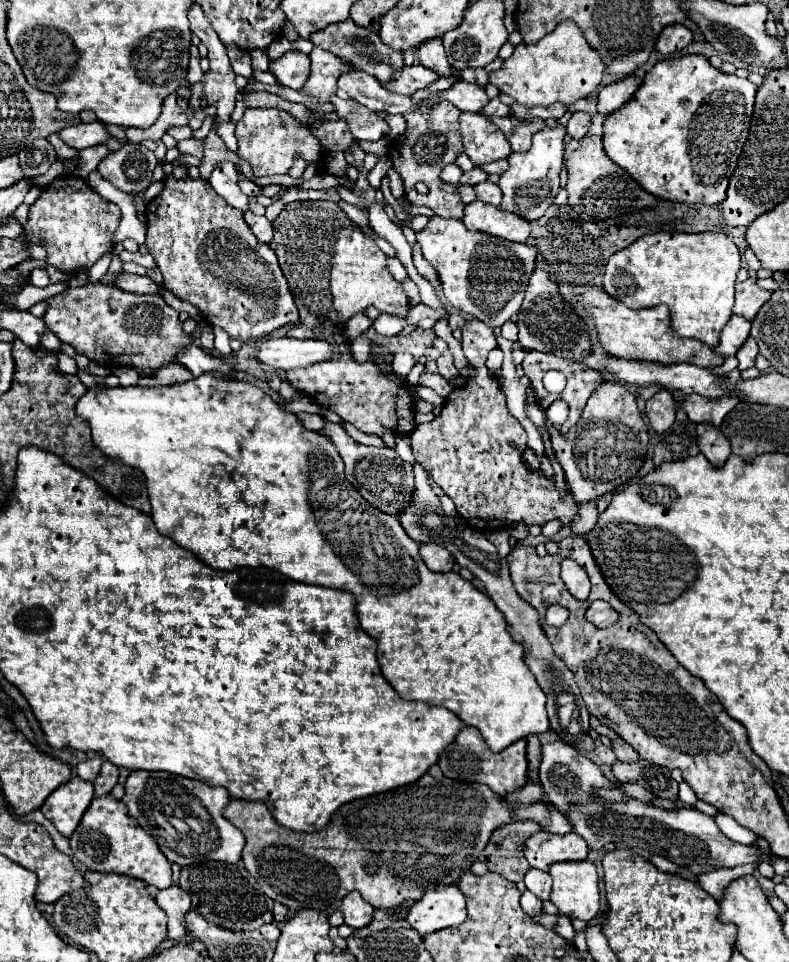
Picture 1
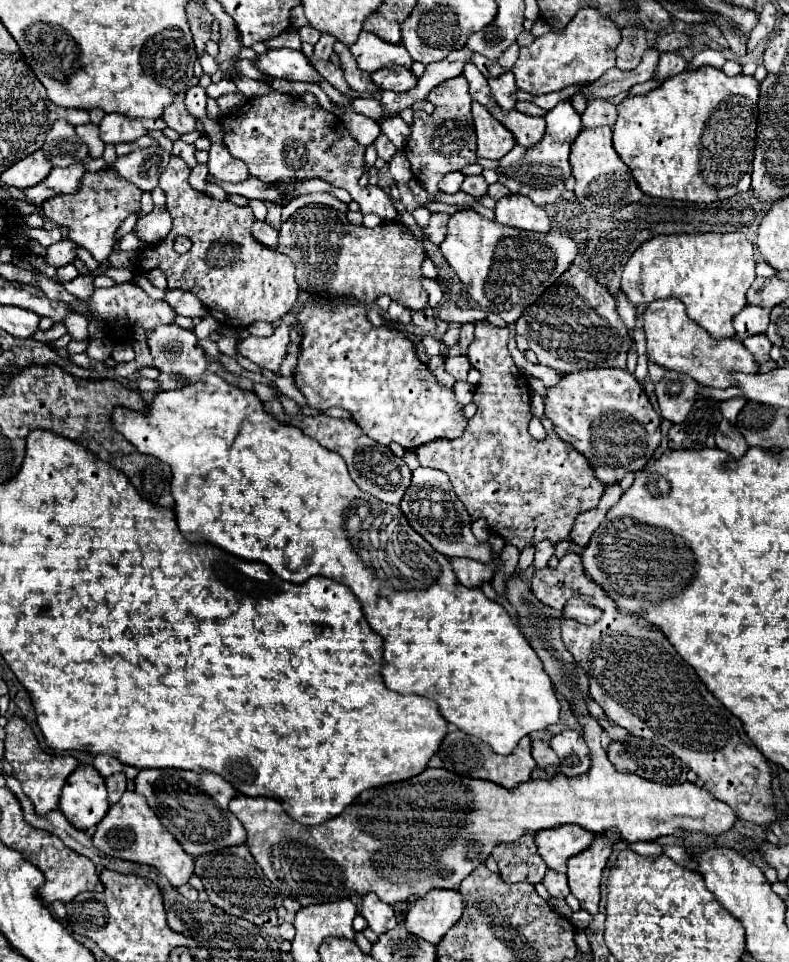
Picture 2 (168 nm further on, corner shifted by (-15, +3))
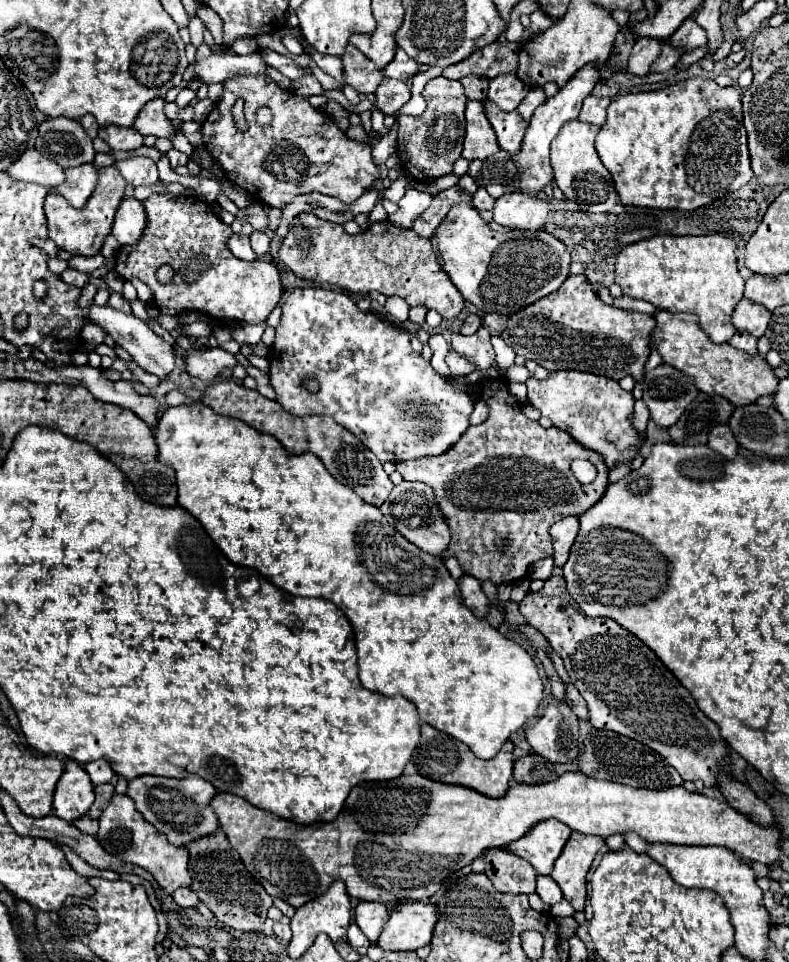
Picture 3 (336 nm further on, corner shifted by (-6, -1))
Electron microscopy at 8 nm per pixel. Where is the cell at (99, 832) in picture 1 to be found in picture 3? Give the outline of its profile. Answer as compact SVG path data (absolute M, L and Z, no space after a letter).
M114 795L114 801L110 801L110 805L100 815L100 829L96 833L96 841L120 861L144 867L166 893L172 893L178 887L188 887L192 881L188 873L188 851L170 845L166 837L162 837L158 829L154 829L154 825L150 825L136 811L134 801L126 795Z

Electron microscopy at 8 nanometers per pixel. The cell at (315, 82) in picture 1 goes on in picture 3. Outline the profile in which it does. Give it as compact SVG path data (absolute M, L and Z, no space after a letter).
M396 49L394 59L382 69L382 75L390 79L406 79L414 73L418 73L418 65L414 65L414 61L410 61L410 57L402 53L402 49Z

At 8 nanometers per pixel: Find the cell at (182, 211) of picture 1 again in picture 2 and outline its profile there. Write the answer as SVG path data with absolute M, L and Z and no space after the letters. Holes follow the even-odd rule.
M171 157L167 169L163 171L163 175L159 177L159 187L165 191L167 195L167 209L171 213L173 219L173 229L167 235L167 239L159 245L149 245L143 251L137 253L137 261L135 261L135 269L139 271L151 271L151 269L159 269L165 273L167 277L167 287L171 289L181 289L181 291L191 291L193 295L197 295L205 307L209 309L209 313L223 325L229 329L243 329L249 327L255 321L267 321L273 323L277 319L281 319L283 315L287 315L295 301L297 301L297 281L295 281L295 265L293 261L283 255L277 253L275 249L263 247L259 245L253 235L251 235L251 225L255 221L251 207L237 207L231 201L215 201L209 195L195 191L189 183L189 167L179 161L179 157ZM185 235L191 239L193 247L189 253L179 255L173 249L173 239Z

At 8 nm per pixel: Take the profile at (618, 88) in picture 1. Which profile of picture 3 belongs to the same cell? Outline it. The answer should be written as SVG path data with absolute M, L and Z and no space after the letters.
M686 19L678 29L676 33L668 39L668 43L672 45L672 49L680 51L680 53L690 53L698 47L706 47L708 43L708 37L706 37L706 31L692 19Z

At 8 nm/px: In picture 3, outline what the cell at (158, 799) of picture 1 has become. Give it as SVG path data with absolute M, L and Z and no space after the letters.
M140 775L128 781L126 795L134 799L136 809L142 817L152 823L172 845L186 847L188 843L212 835L220 829L218 817L214 815L210 801L216 797L214 785L204 781L202 777L186 777L186 779L172 779L172 777L158 777L158 775Z

